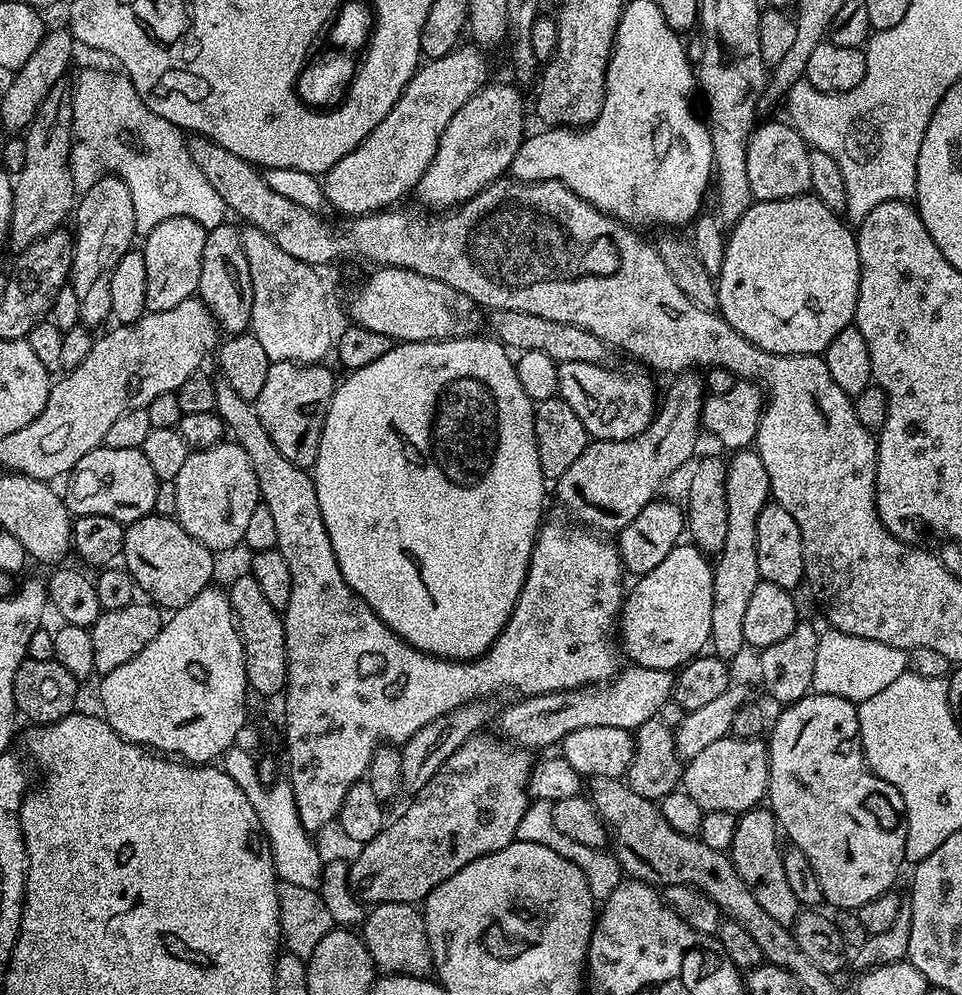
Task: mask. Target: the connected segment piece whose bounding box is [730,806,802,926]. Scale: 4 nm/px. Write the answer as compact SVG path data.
M757 806L748 809L737 819L734 838L730 855L732 864L738 870L742 882L754 894L754 902L774 918L779 924L795 925L797 916L802 911L798 898L794 898L794 890L786 882L786 870L782 867L782 844L776 841L778 837L778 825L776 817L772 815L767 807Z

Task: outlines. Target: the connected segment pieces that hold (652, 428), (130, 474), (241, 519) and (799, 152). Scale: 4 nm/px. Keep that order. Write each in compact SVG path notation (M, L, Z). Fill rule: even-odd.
M696 370L679 373L673 380L676 381L669 386L668 397L665 400L663 397L656 413L656 419L646 430L642 430L642 434L629 440L593 439L588 448L582 450L582 454L578 454L578 458L571 464L570 470L566 470L566 474L562 474L562 478L555 481L554 488L556 488L556 496L560 499L561 506L574 519L581 520L581 522L576 522L587 526L589 529L599 530L601 533L619 533L621 528L630 526L630 522L634 522L634 518L638 518L638 514L648 503L657 499L659 492L656 491L663 486L664 479L675 468L682 467L688 459L691 461L697 455L697 453L695 454L696 443L700 440L704 419L706 380Z
M101 446L90 450L90 454L72 467L66 483L68 489L63 489L62 499L73 517L102 514L127 526L152 512L158 479L143 450L114 450Z
M221 442L189 451L175 481L178 510L174 519L190 538L198 538L213 553L243 541L250 514L262 501L254 466L250 466L250 458L240 444Z
M785 121L761 123L747 146L747 173L755 201L778 201L805 195L811 189L810 148L796 128Z

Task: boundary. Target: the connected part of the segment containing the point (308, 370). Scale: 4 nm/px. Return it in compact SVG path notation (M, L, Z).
M274 360L270 370L266 370L266 383L262 385L262 394L254 401L258 418L266 426L266 434L282 450L282 455L290 458L294 466L308 470L318 458L318 446L330 410L332 396L336 393L337 377L332 377L323 363L295 364L289 360Z

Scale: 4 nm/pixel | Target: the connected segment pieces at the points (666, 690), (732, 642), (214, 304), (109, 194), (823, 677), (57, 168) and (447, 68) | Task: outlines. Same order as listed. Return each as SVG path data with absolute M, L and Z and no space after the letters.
M624 666L603 684L585 684L583 688L517 699L517 704L499 713L499 735L521 748L537 750L551 744L559 745L566 734L586 726L618 726L635 730L642 726L642 722L659 717L661 706L672 699L673 683L674 676L669 670Z
M740 450L735 453L733 460L727 461L728 473L726 474L726 542L722 550L715 557L714 571L714 606L710 610L710 648L721 660L731 661L731 656L736 656L746 648L742 626L746 619L746 605L754 595L754 590L762 582L758 570L758 516L770 503L770 478L766 474L766 466L762 462L759 452L755 450Z
M225 222L217 228L208 229L206 246L202 250L202 278L199 299L204 301L208 311L225 333L239 334L249 331L252 323L252 283L250 266L242 250L240 228Z
M105 174L100 180L90 186L90 190L79 197L74 208L76 228L74 227L74 247L72 250L72 275L70 287L74 294L78 294L80 307L80 324L93 326L100 324L111 317L110 310L110 278L114 278L114 266L122 262L124 255L133 247L132 236L137 235L136 218L138 215L138 202L130 198L130 190L118 176Z
M835 630L820 632L818 658L814 658L814 678L812 692L816 694L834 694L853 702L874 698L878 690L886 690L894 678L908 669L908 652L902 648L886 646L866 638L851 636Z
M61 82L52 85L51 90L46 94L46 98L41 102L39 110L36 112L35 118L28 123L26 131L23 133L22 139L26 146L26 162L22 166L20 172L15 173L14 183L12 186L12 213L10 214L10 230L8 231L7 247L13 248L13 253L19 254L26 251L38 238L42 238L46 234L50 234L54 229L61 227L65 222L64 219L69 219L70 213L73 211L74 205L78 200L78 193L74 182L72 181L72 113L74 111L74 92L71 87L66 86L67 83Z
M458 46L442 58L421 63L402 90L398 102L394 102L390 114L386 114L386 118L382 118L378 126L374 126L371 134L354 150L350 150L350 154L346 154L346 158L334 162L332 169L323 173L324 199L329 205L333 204L338 211L345 212L348 218L359 218L395 205L392 203L403 192L411 193L415 189L420 175L428 168L436 153L440 135L446 130L450 118L454 118L459 108L489 83L488 66L481 49L476 46L464 47Z

